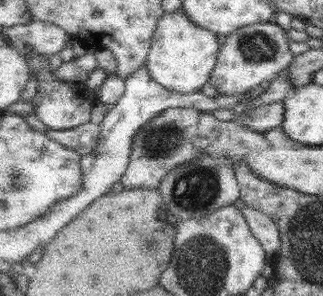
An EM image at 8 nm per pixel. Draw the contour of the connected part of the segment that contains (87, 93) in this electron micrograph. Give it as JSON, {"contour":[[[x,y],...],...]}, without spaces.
{"contour":[[[40,54],[29,59],[32,78],[38,80],[37,93],[33,99],[34,113],[47,128],[55,130],[69,130],[91,122],[91,108],[98,94],[84,83],[74,83],[75,94],[73,94],[71,84],[58,79],[54,73],[55,70],[51,70],[48,57],[46,54]]]}

